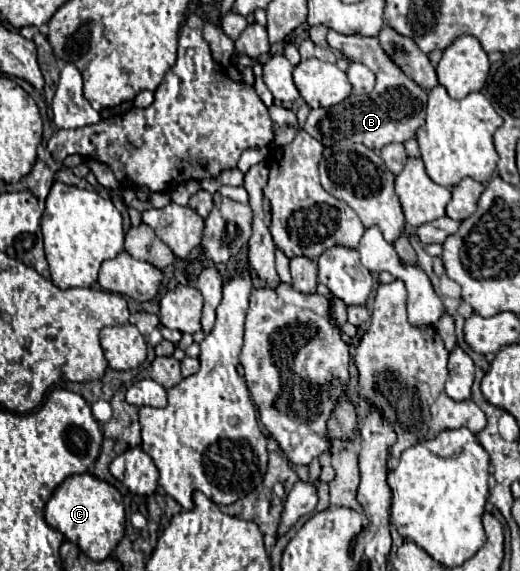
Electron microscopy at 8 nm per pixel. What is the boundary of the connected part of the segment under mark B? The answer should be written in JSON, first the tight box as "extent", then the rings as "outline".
{"extent":[303,32,427,150],"outline":[[[327,32],[327,42],[349,62],[361,62],[369,70],[373,70],[373,74],[377,76],[377,84],[369,96],[349,96],[331,108],[313,108],[303,130],[323,146],[333,146],[337,142],[359,142],[371,150],[381,150],[383,146],[393,142],[405,144],[407,140],[415,138],[415,132],[425,124],[427,90],[423,90],[411,78],[401,74],[401,70],[397,70],[393,60],[381,50],[377,38],[357,38],[357,34],[343,36],[337,32]]]}

